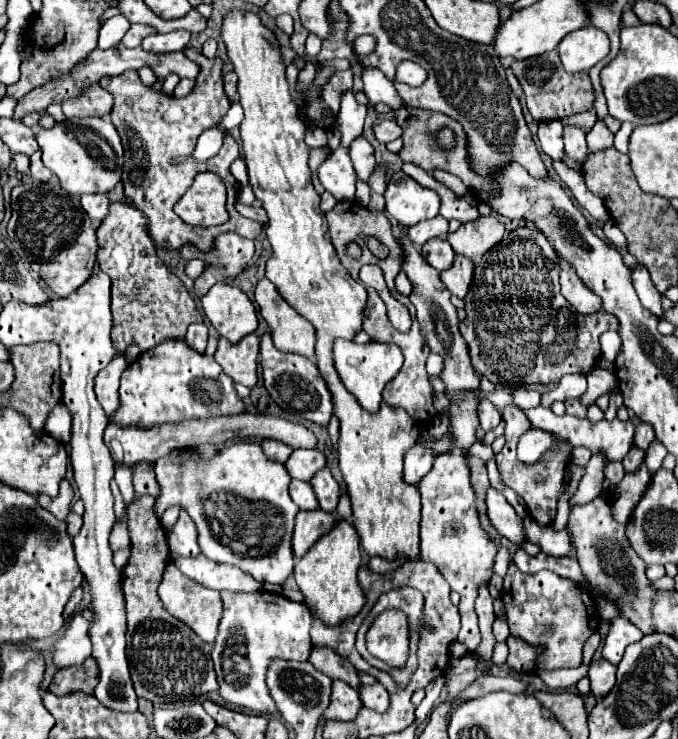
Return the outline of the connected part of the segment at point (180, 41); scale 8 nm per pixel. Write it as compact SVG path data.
M170 31L170 33L152 33L142 41L142 47L152 53L172 53L182 51L188 45L188 31Z

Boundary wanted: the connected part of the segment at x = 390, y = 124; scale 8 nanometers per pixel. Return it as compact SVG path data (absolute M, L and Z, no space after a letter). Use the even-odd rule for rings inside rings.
M378 119L374 123L374 135L380 143L390 143L394 139L398 139L402 135L402 129L396 121L390 121L390 119Z

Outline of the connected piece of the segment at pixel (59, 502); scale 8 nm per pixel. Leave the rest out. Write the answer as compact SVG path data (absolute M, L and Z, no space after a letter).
M68 479L60 481L60 491L58 497L46 497L46 495L38 495L38 503L48 509L50 513L54 513L58 519L66 519L68 511L70 511L70 503L72 503L72 485L68 483Z

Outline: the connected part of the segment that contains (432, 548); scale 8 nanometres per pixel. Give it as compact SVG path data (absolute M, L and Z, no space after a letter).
M466 395L464 401L450 407L452 421L450 433L456 439L456 449L452 453L444 453L436 457L432 471L420 481L418 489L422 495L422 521L420 521L420 557L432 561L448 585L460 593L460 617L462 617L462 631L458 641L466 645L468 653L472 655L480 643L478 631L478 617L474 613L474 599L478 585L490 581L494 573L494 557L498 553L498 543L490 541L490 537L482 531L476 515L476 501L474 491L470 487L470 471L464 459L464 447L476 441L476 415L478 399L474 395Z

